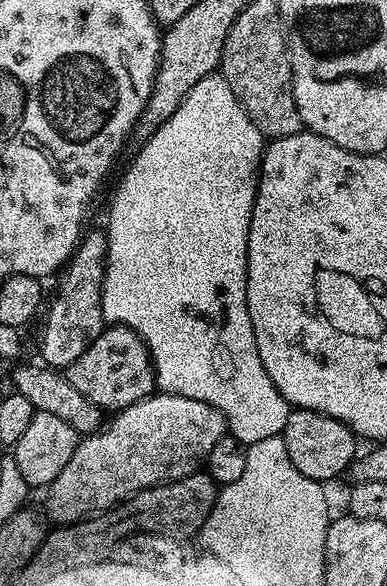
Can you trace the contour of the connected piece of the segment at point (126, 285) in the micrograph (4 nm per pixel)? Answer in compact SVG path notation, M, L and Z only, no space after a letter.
M213 73L202 77L202 81L198 81L198 85L194 85L194 89L190 89L188 96L182 101L182 105L178 105L178 109L174 109L174 113L170 113L170 117L159 127L157 131L153 131L151 135L143 140L144 144L140 147L140 152L132 159L132 164L124 171L124 176L120 179L120 184L116 187L116 192L112 195L112 204L108 207L108 227L106 226L106 234L108 236L108 260L106 261L106 269L104 270L104 284L102 285L102 313L105 320L109 324L119 325L121 327L129 327L134 333L138 333L142 337L142 341L148 346L148 351L152 354L152 365L156 369L156 387L165 395L181 395L182 397L190 397L194 401L202 401L206 405L210 405L214 409L218 409L223 413L226 420L227 430L230 432L231 438L241 441L253 441L260 438L274 437L275 435L283 436L284 426L288 420L288 412L290 404L284 400L282 393L278 393L278 389L274 385L274 381L270 381L270 373L266 373L266 365L262 365L262 357L258 357L258 345L254 337L254 325L250 321L250 309L246 305L246 285L248 284L248 238L250 237L250 217L254 209L254 201L256 200L256 180L260 177L260 160L264 157L264 149L266 146L266 136L256 128L254 121L250 121L250 117L242 109L242 105L238 101L238 97L234 97L234 89L230 89L230 85L219 73Z

